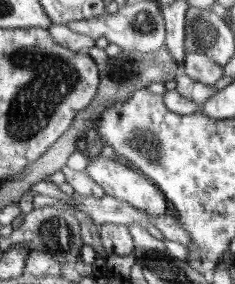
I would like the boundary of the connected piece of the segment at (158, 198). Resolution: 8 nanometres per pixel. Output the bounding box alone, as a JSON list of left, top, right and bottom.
[85,156,167,215]

